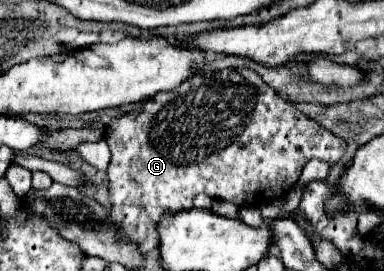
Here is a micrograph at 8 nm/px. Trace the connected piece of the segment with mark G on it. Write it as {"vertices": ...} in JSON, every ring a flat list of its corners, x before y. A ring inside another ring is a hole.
{"vertices":[[224,68,204,76,192,76,180,88,156,94,152,100,114,118,106,128,106,142,112,152,108,166,112,218,138,244,140,252,156,248,160,240,156,236,156,224,160,224,160,218,166,212,192,208,192,200,200,192,236,206,262,206,274,198,284,198,286,190,298,182,308,160,318,158,334,166,346,150,342,138,296,110,292,102,284,100,250,68]]}

